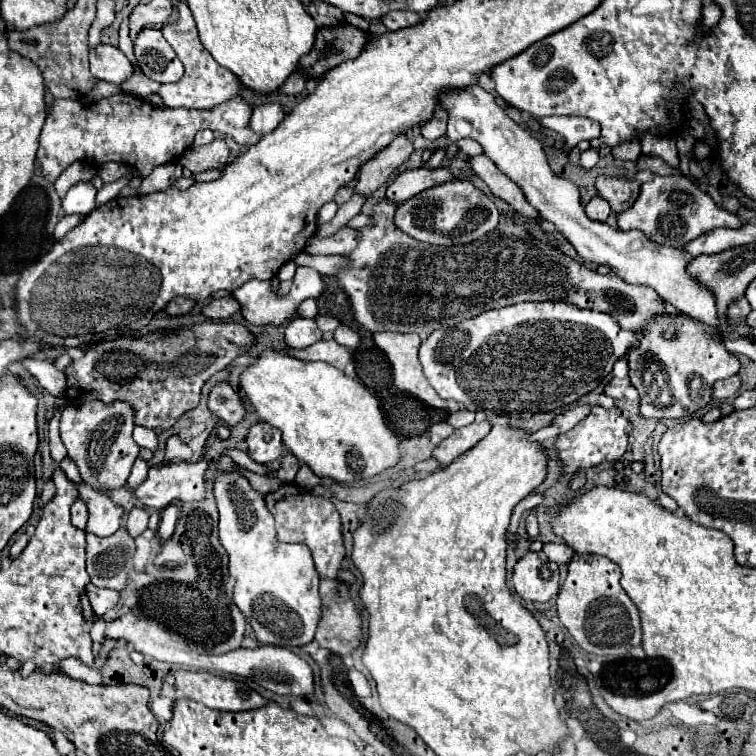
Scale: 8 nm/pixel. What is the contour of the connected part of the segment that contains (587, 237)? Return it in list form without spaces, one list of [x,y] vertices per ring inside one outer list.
[[[479,84],[469,86],[459,92],[443,94],[441,106],[449,114],[449,126],[447,126],[447,144],[441,150],[437,150],[427,161],[430,168],[442,167],[447,148],[451,142],[461,138],[473,138],[483,148],[485,154],[497,164],[503,174],[507,174],[525,194],[531,206],[539,210],[539,216],[553,222],[555,228],[569,240],[569,244],[577,250],[579,258],[597,266],[609,266],[613,274],[619,274],[625,282],[651,286],[665,302],[675,306],[675,310],[689,314],[701,322],[707,322],[709,326],[717,328],[717,310],[715,310],[715,298],[711,292],[707,292],[703,286],[699,286],[687,272],[687,260],[683,254],[669,246],[659,246],[651,242],[643,232],[631,230],[613,230],[605,222],[593,222],[587,218],[581,202],[579,202],[579,190],[573,182],[559,178],[551,172],[547,164],[547,156],[543,152],[543,144],[531,136],[529,130],[515,124],[503,108],[495,102],[495,98],[485,92]]]

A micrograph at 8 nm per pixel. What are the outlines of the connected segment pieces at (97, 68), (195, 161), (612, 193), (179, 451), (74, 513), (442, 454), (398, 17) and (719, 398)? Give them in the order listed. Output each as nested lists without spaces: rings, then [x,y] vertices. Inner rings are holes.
[[[99,44],[97,48],[89,50],[89,60],[91,60],[91,74],[95,74],[97,80],[111,82],[119,88],[133,74],[133,64],[129,62],[129,58],[119,48],[109,44]]]
[[[213,140],[211,144],[205,144],[205,146],[187,148],[181,154],[179,162],[185,168],[189,168],[193,174],[197,174],[211,168],[223,168],[227,164],[227,158],[229,158],[229,148],[225,140]]]
[[[599,176],[595,182],[599,196],[605,198],[611,204],[613,212],[627,210],[639,196],[641,184],[637,180],[629,178],[611,178],[611,176]]]
[[[173,434],[173,436],[167,440],[165,458],[167,458],[167,460],[173,460],[173,458],[191,460],[191,458],[193,458],[193,452],[191,452],[191,448],[187,448],[187,444],[181,440],[179,434]]]
[[[77,498],[75,504],[71,506],[71,522],[77,528],[85,528],[87,526],[87,504],[81,498]]]
[[[479,420],[469,426],[463,426],[459,430],[455,430],[449,438],[441,440],[441,444],[433,450],[433,458],[437,458],[441,466],[447,466],[455,458],[465,454],[473,446],[477,446],[489,434],[489,430],[491,430],[491,426],[487,420]]]
[[[389,12],[383,16],[383,24],[389,30],[401,30],[409,26],[417,26],[421,22],[421,16],[415,12]]]
[[[733,376],[733,378],[725,378],[725,380],[715,382],[713,396],[711,396],[711,404],[723,404],[727,398],[731,398],[731,396],[737,394],[739,386],[741,386],[739,376]]]

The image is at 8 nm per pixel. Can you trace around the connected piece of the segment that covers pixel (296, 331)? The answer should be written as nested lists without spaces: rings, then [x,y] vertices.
[[[295,318],[285,328],[285,344],[295,350],[303,350],[323,338],[323,332],[317,328],[315,320],[309,318]]]

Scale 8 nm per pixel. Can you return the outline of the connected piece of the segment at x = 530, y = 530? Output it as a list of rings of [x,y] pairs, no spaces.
[[[535,508],[529,512],[529,515],[526,518],[526,531],[531,539],[535,539],[539,535],[537,510]]]

